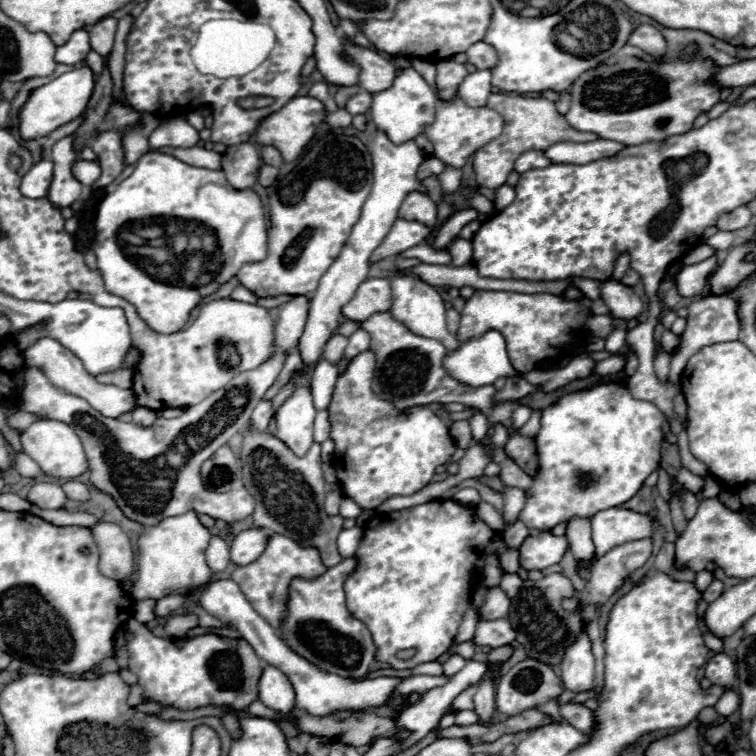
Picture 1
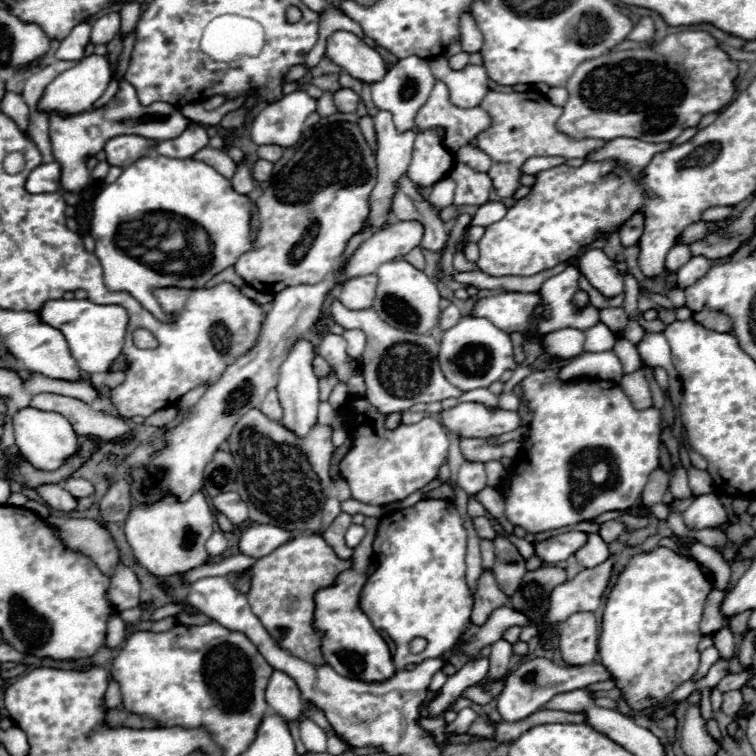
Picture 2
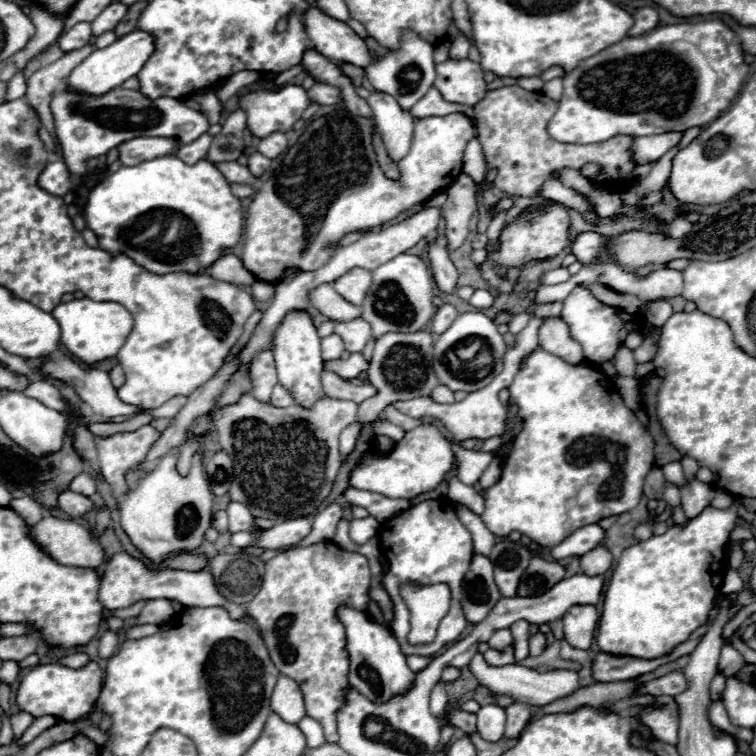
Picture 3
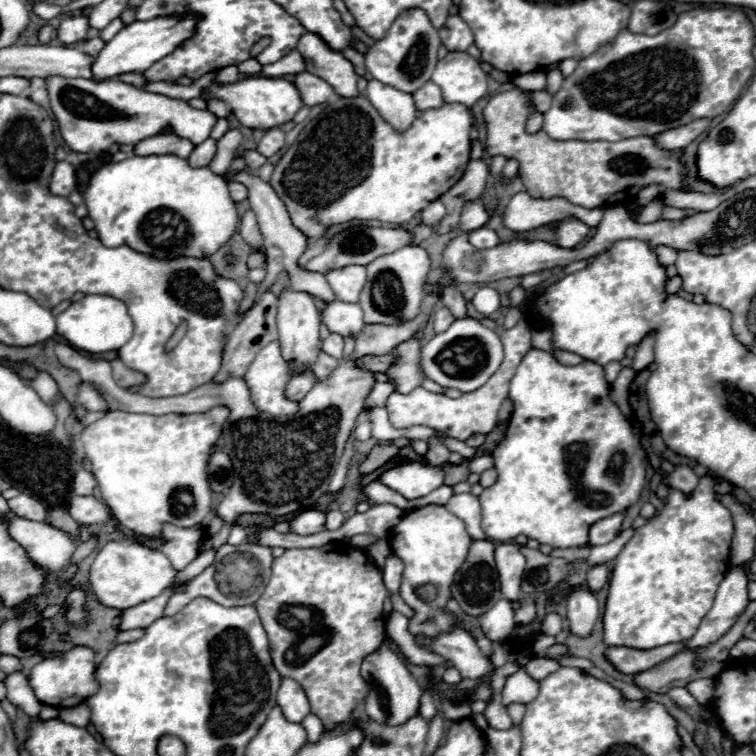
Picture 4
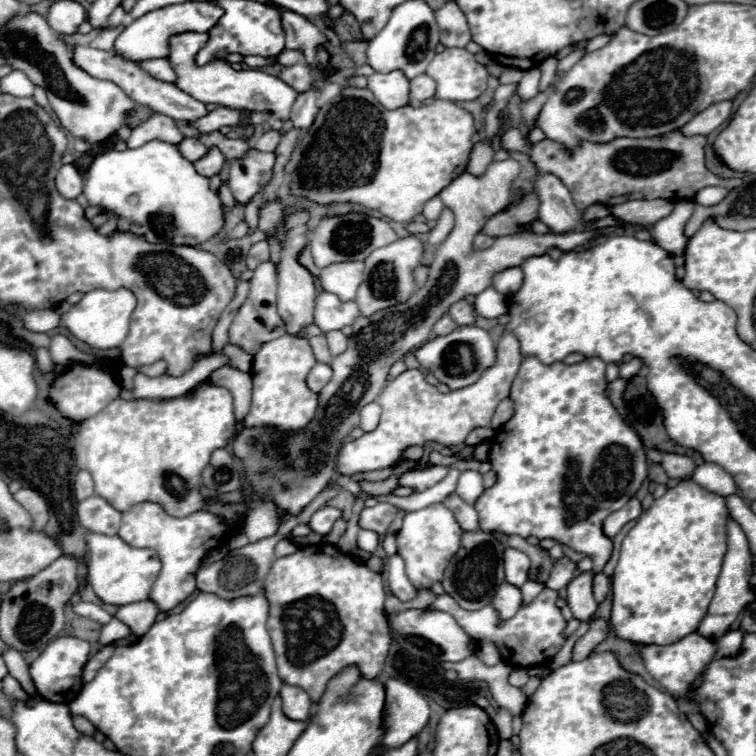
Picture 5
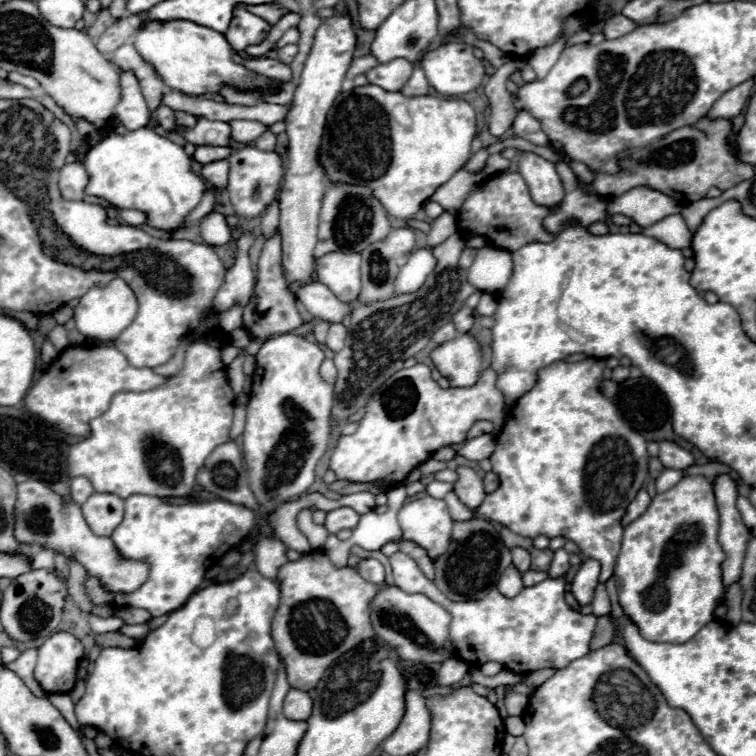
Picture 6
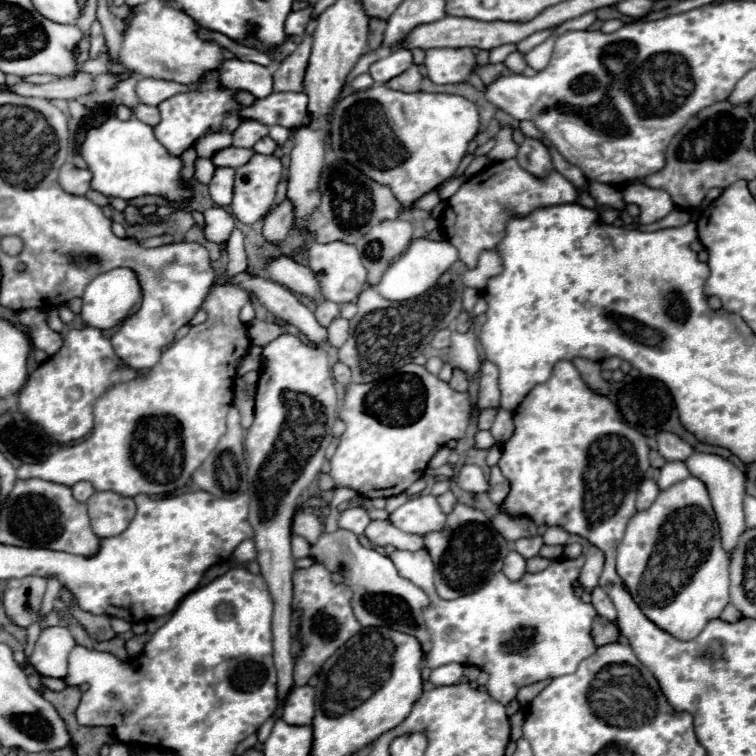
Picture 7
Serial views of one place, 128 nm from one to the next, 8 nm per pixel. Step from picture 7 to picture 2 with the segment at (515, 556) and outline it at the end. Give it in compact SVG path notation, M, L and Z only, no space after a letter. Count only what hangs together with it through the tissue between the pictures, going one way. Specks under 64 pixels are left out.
M500 638L498 642L494 642L490 648L492 648L492 652L490 652L490 672L488 672L486 684L482 684L484 688L488 688L492 682L500 680L506 674L508 660L512 656L512 644L506 642L504 638Z

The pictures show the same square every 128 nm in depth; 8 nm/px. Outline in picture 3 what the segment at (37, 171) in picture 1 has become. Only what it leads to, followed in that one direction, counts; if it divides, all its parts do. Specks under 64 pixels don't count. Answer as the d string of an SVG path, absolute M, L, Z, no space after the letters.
M56 160L44 168L38 178L38 184L52 196L64 196L72 188L72 174L62 160Z

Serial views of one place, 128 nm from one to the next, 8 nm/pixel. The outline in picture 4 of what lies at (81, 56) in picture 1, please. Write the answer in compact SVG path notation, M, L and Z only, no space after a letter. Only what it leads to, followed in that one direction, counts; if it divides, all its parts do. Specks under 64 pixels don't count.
M66 16L58 26L58 40L66 46L76 44L86 38L88 32L88 18L86 16Z

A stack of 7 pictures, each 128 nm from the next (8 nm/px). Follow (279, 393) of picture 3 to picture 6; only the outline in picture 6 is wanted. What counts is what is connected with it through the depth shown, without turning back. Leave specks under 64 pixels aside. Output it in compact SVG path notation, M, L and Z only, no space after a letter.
M324 360L322 368L320 368L320 374L322 374L322 378L324 378L328 384L334 384L334 382L336 382L336 376L338 376L334 362L332 362L332 360Z

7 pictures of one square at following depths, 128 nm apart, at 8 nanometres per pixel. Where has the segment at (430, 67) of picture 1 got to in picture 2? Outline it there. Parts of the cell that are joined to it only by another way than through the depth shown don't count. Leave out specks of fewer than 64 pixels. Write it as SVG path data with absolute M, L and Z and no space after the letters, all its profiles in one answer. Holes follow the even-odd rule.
M442 82L434 84L434 90L426 104L416 114L416 128L444 126L450 152L458 152L464 144L470 144L482 130L490 126L490 116L482 108L458 108L448 98L448 88ZM450 176L438 180L438 182L432 186L432 192L430 192L430 196L428 196L430 206L436 208L436 210L442 210L442 208L450 206L452 200L454 200L454 190L456 190L456 184L454 184L454 180L452 180Z

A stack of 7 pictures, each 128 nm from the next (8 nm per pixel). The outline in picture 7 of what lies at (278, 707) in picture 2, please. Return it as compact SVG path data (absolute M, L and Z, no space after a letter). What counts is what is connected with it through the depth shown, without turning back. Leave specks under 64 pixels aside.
M294 686L284 706L282 720L292 726L310 726L314 720L314 688Z

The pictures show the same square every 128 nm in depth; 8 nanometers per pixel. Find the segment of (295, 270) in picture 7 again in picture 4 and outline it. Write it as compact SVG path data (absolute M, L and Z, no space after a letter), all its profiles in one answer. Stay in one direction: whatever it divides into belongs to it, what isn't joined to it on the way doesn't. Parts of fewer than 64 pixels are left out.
M332 300L332 304L324 306L320 316L322 316L322 322L328 326L328 330L340 336L356 336L364 328L362 308L358 304Z

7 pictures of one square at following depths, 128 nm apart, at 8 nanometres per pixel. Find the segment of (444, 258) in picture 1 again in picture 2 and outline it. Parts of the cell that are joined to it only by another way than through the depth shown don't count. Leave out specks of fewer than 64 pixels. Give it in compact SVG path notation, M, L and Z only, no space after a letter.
M462 250L458 251L453 260L453 267L457 271L472 271L478 269L476 263L470 263Z

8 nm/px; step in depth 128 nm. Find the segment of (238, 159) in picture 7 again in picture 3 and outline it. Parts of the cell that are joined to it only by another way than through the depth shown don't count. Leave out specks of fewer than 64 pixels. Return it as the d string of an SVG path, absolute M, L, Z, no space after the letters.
M132 138L118 146L120 162L126 166L136 166L144 160L176 154L176 148L180 148L180 142L172 138Z

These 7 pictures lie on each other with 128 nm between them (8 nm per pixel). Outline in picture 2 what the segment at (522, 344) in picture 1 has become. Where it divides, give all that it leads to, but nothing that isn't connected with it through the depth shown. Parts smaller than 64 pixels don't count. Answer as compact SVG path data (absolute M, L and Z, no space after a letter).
M504 292L490 298L476 300L476 308L472 316L488 318L492 324L496 324L506 334L522 332L522 330L534 330L536 322L528 324L528 318L532 314L532 308L540 302L538 294L522 294L522 292Z

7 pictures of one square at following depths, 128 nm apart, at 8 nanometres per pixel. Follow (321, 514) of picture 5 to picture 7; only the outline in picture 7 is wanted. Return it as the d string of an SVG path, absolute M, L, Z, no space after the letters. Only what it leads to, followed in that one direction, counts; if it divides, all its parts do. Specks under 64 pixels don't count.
M348 508L340 514L340 520L338 520L338 526L340 528L346 528L354 534L364 534L366 526L372 522L370 514L364 510L364 508Z

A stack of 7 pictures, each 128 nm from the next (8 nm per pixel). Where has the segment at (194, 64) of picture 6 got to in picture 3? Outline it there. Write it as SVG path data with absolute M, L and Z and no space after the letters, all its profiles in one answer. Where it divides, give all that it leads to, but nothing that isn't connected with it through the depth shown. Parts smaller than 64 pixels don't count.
M294 84L282 86L278 90L256 88L256 90L250 90L238 98L238 106L246 112L246 126L258 138L266 138L272 132L292 130L294 122L300 120L302 112L308 108L308 104L310 104L310 98L308 98L306 90L302 86L294 86Z

